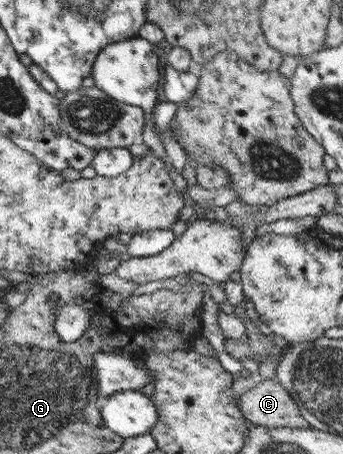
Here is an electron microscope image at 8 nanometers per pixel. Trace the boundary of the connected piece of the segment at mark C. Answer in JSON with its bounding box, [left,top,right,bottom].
[241,379,309,428]

